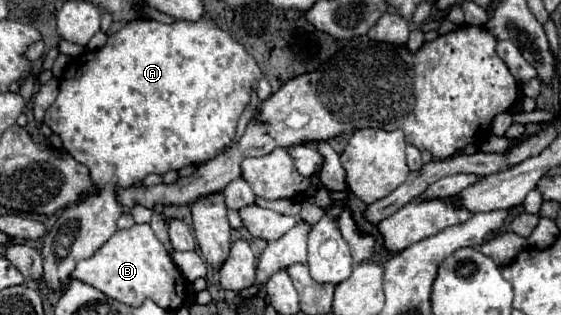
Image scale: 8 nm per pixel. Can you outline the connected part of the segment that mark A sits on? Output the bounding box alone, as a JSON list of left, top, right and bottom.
[41,17,263,291]

